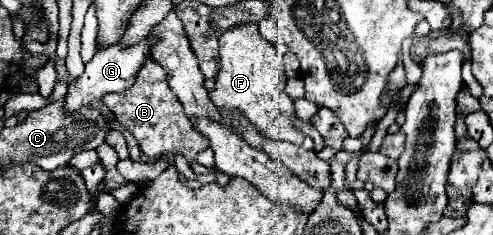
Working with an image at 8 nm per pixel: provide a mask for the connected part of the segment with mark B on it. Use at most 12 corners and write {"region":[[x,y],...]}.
{"region":[[154,60],[102,102],[146,158],[194,164],[208,140]]}

